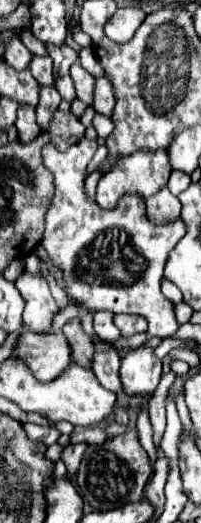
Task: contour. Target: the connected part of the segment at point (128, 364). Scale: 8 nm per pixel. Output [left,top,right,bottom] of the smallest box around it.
[121,347,161,393]

